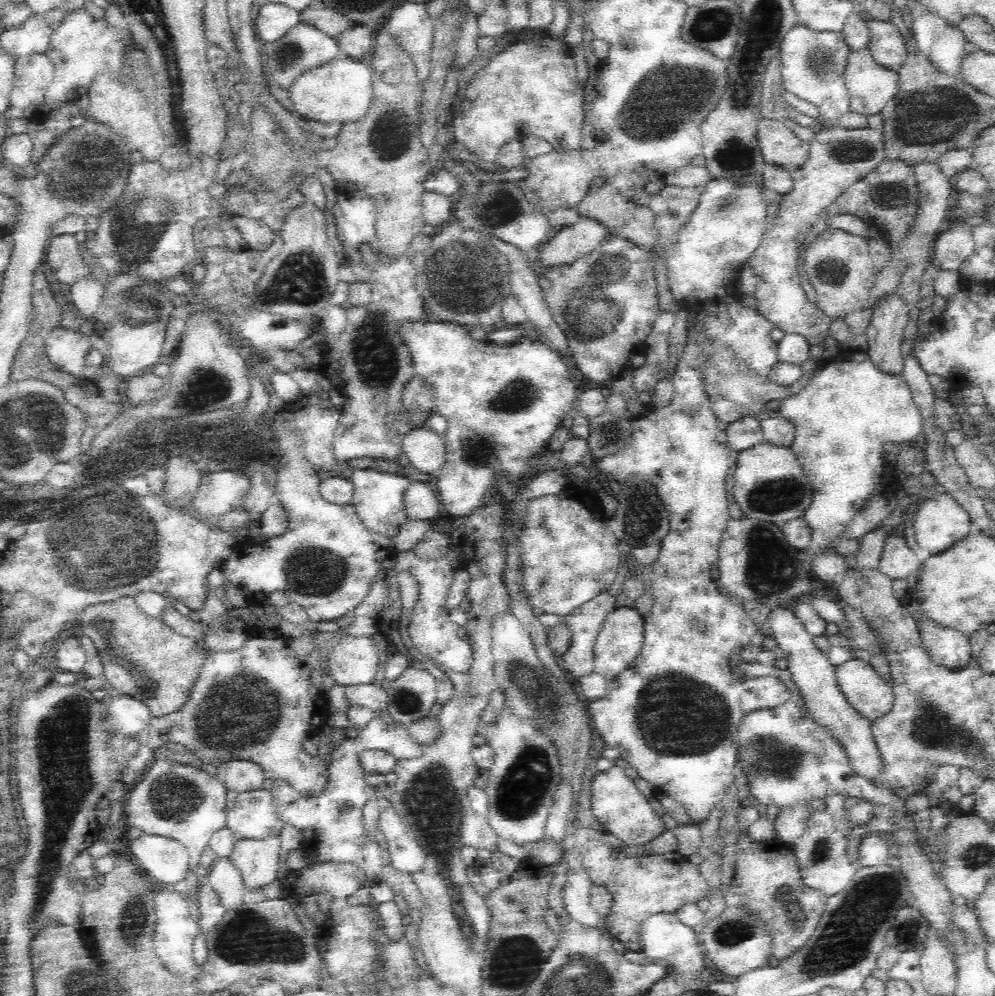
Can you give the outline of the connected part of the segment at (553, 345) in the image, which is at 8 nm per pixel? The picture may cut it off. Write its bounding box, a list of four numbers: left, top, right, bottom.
[488,234,576,367]

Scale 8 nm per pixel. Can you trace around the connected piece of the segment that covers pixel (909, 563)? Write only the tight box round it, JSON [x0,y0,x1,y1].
[878,534,921,580]

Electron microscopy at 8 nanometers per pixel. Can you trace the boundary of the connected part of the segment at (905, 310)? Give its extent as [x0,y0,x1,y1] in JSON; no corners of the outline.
[865,294,912,376]

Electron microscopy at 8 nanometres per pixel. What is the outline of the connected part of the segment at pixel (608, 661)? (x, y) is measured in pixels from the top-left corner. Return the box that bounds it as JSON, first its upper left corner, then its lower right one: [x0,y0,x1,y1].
[593,606,644,683]

